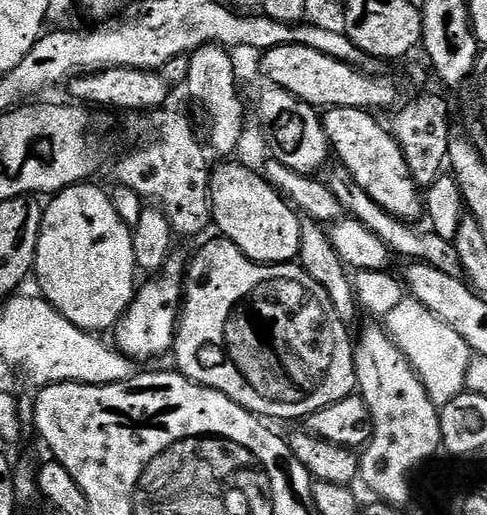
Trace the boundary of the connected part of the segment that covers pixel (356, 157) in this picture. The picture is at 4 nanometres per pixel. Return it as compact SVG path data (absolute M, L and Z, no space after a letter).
M337 107L326 110L322 114L322 118L327 142L331 145L338 164L345 166L349 175L353 175L353 179L357 179L359 186L375 203L385 211L389 211L389 215L400 217L402 221L418 222L418 217L422 218L425 213L425 201L421 196L420 186L416 185L413 175L409 171L409 163L403 154L403 148L395 141L395 136L392 135L390 128L384 122L382 125L381 122L375 121L375 117L374 112L353 107Z

